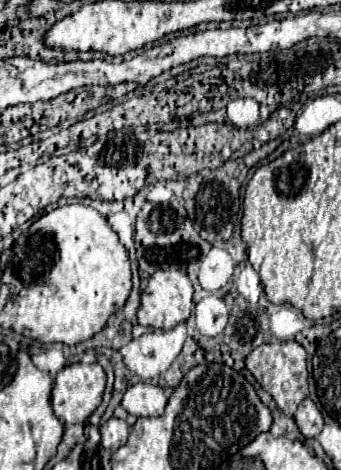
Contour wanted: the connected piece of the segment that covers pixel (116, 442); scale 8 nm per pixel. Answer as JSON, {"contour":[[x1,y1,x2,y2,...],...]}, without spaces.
{"contour":[[116,417,108,419,108,421,100,427,102,447,104,447,104,449,110,449,110,451,120,449,120,447,126,443,126,439,128,439,128,431,130,431,130,429,128,429,126,421,116,419]]}

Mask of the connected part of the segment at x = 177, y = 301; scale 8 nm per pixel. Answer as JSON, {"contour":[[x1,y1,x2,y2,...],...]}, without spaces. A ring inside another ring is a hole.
{"contour":[[160,269,156,271,148,287,142,293,142,305,138,309,138,323,154,329,172,329,178,323,184,323,194,310,194,287,188,276,188,269]]}

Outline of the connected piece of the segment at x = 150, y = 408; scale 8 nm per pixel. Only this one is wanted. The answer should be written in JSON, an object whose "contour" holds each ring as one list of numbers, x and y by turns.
{"contour":[[136,383,132,385,122,399,122,407,134,417,160,417,164,415,168,397,164,395,162,387]]}

